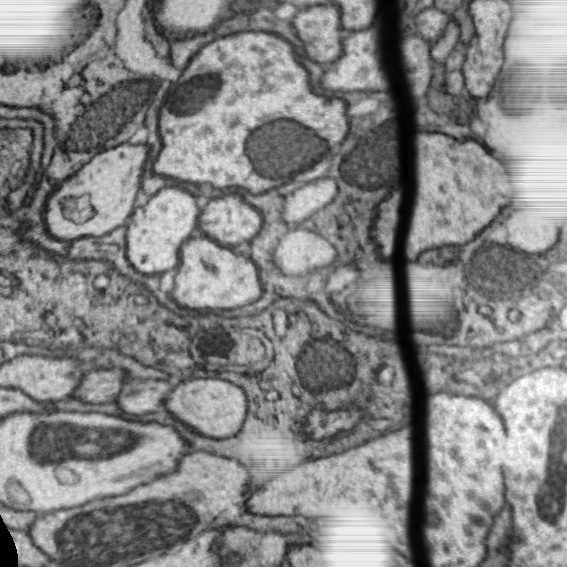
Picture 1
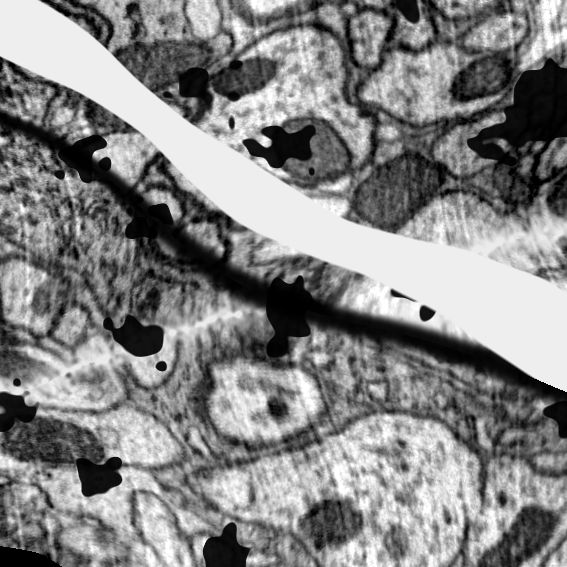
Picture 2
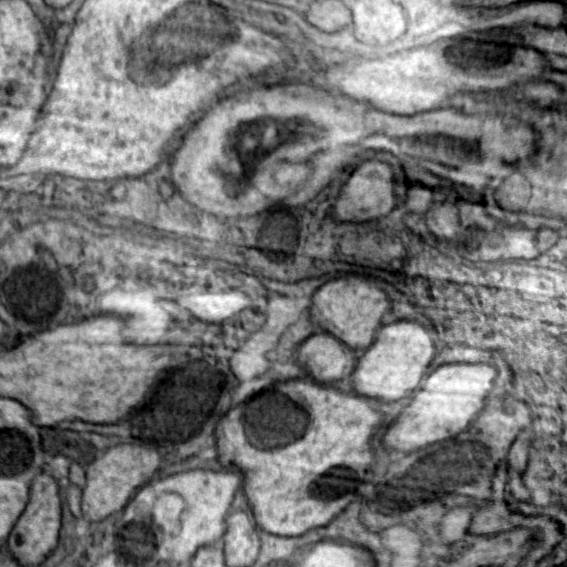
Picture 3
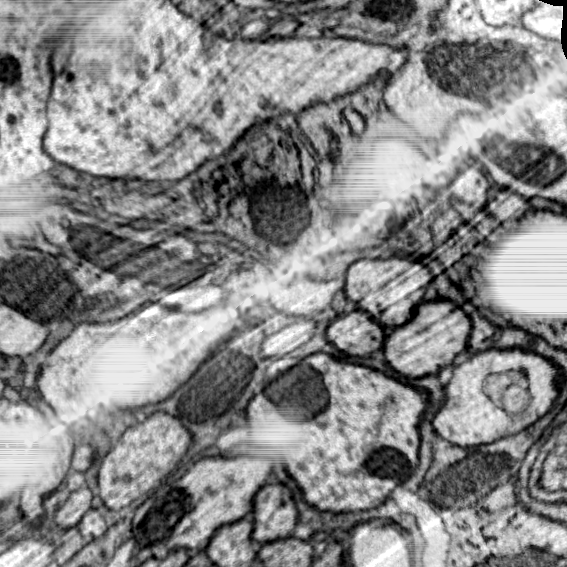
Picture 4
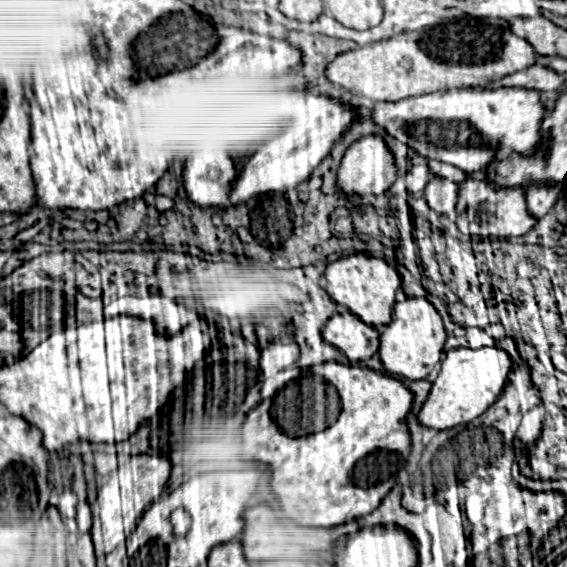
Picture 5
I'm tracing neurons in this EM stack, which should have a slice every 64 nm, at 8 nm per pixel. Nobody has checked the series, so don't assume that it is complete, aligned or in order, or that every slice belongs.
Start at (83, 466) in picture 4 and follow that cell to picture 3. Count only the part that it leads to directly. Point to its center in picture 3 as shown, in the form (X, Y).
(58, 469)

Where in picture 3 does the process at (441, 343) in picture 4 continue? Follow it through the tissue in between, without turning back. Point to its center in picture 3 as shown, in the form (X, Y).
(391, 370)

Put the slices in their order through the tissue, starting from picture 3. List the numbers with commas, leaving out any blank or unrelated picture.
3, 5, 2, 1, 4

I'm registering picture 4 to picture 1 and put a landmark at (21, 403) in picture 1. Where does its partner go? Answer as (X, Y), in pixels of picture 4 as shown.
(564, 206)

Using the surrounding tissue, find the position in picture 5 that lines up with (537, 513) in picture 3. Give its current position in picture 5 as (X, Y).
(544, 488)

